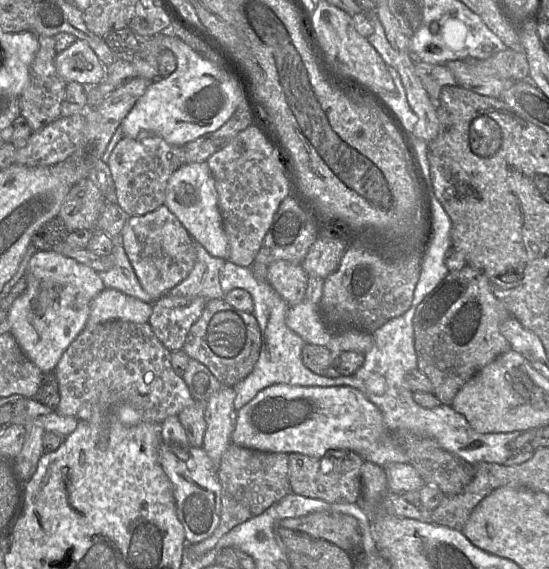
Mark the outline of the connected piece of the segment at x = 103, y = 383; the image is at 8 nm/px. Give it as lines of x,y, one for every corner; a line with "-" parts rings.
111,320
95,326
88,326
79,334
79,336
69,345
63,353
60,361
55,368
55,374
59,384
60,403
56,412
63,416
72,416
79,421
89,420
93,412
109,408
116,405
129,405
132,408
143,412
143,422
153,422
161,424
169,416
178,416
178,414
193,405
196,401
185,381
179,377
173,370
171,365
171,351
169,351
156,337
149,323
134,323
125,320

